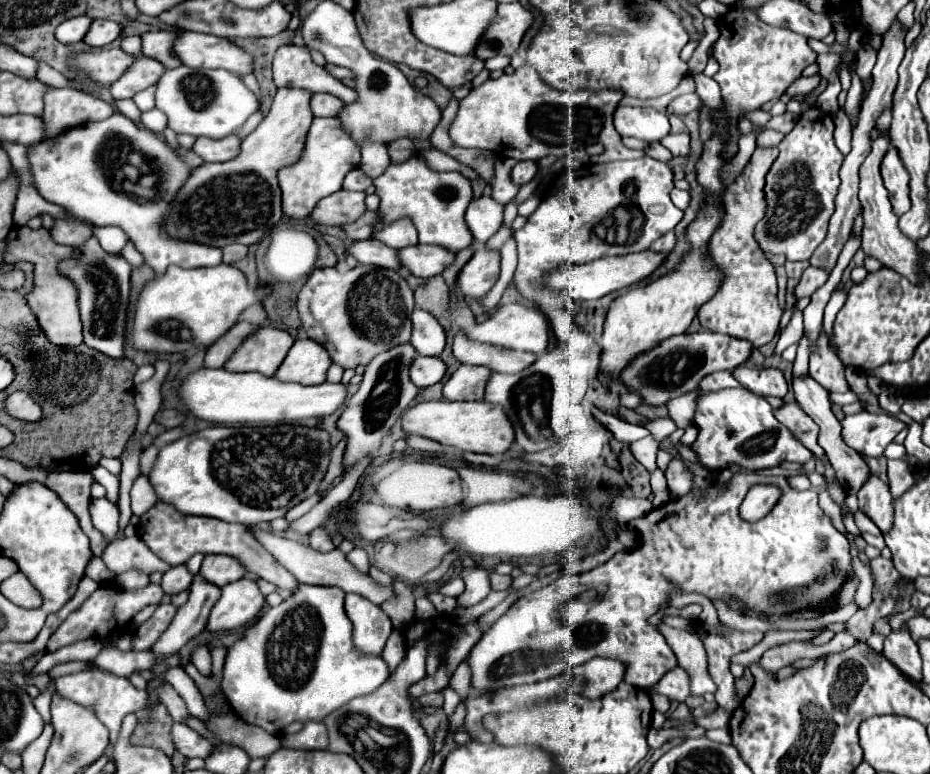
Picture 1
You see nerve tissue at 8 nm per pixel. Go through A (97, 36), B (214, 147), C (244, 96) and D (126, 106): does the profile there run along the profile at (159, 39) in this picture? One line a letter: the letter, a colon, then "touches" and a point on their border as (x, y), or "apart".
A: apart
B: apart
C: touches (174, 67)
D: apart

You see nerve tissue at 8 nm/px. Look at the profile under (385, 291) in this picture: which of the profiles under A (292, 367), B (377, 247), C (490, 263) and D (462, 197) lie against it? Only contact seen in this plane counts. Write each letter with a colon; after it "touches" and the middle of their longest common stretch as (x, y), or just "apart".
A: touches (320, 344)
B: touches (381, 267)
C: apart
D: apart

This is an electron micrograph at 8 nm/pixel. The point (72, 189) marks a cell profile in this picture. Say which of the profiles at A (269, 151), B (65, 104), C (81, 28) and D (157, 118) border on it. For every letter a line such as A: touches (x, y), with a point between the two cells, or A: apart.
A: touches (176, 239)
B: touches (78, 125)
C: apart
D: touches (149, 130)

